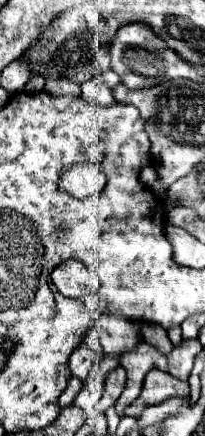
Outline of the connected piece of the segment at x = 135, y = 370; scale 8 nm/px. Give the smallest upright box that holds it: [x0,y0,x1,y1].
[114,342,162,418]

